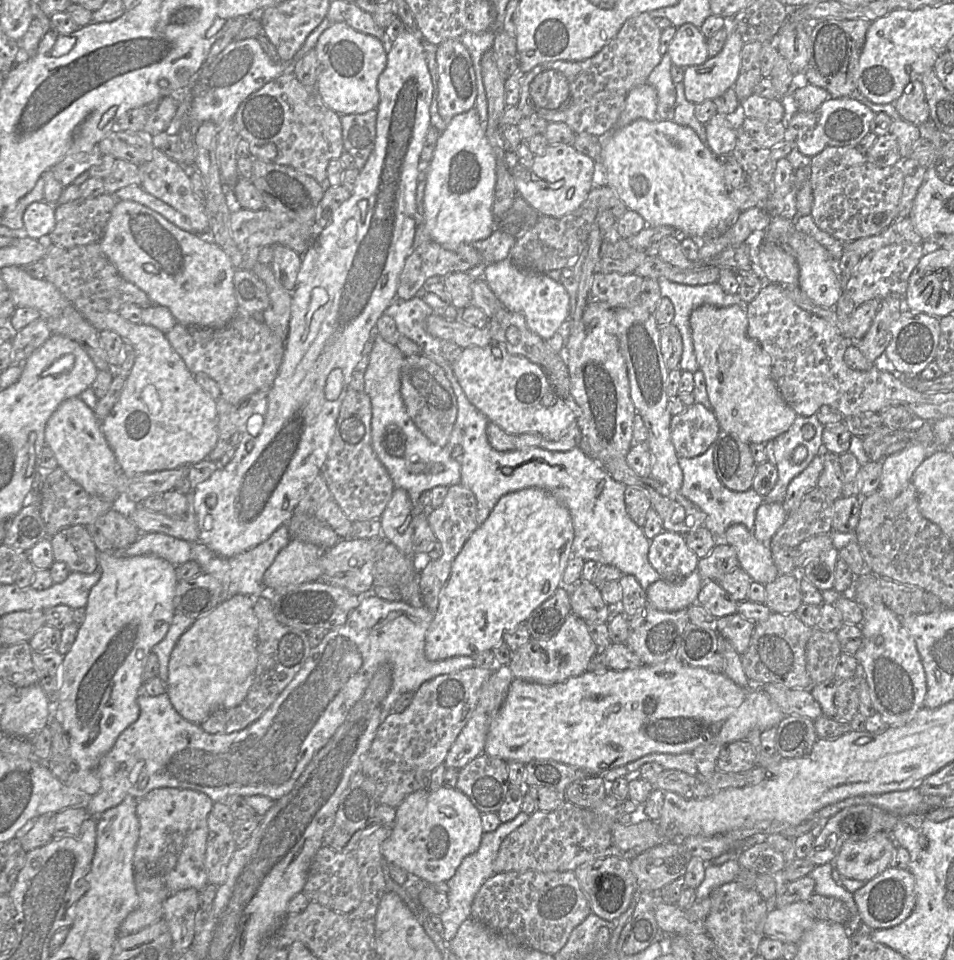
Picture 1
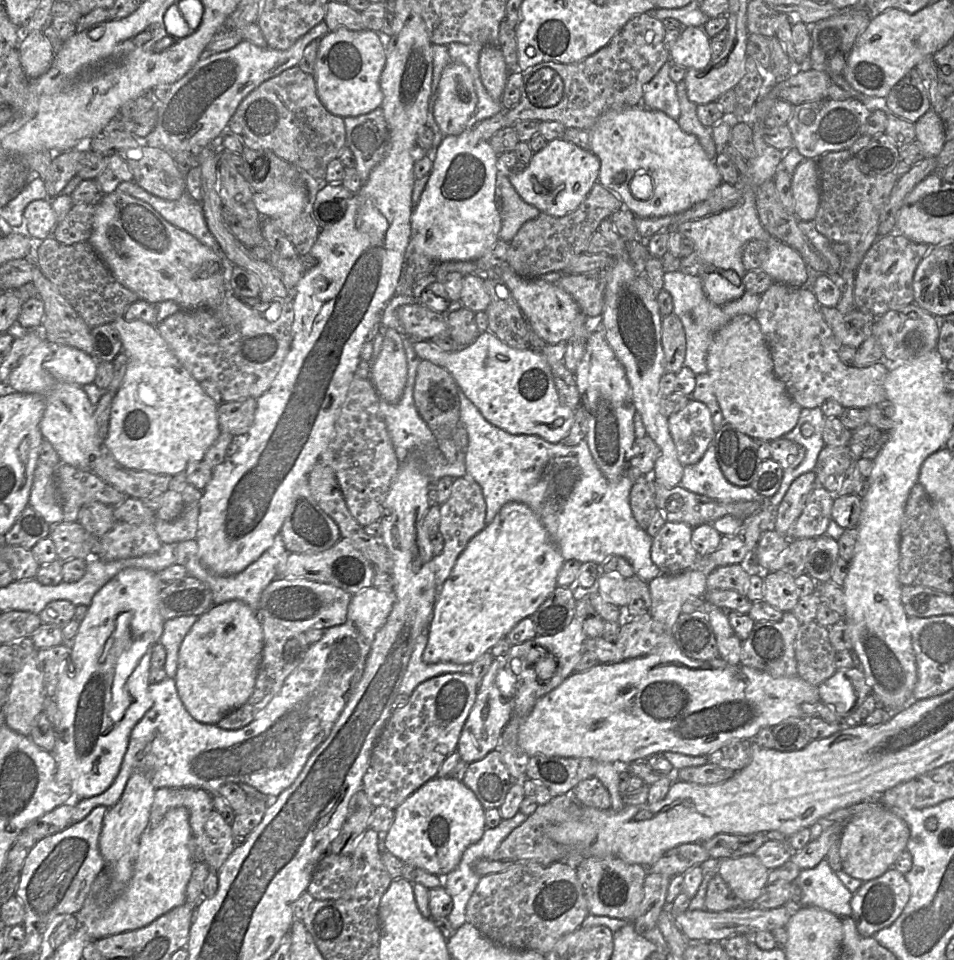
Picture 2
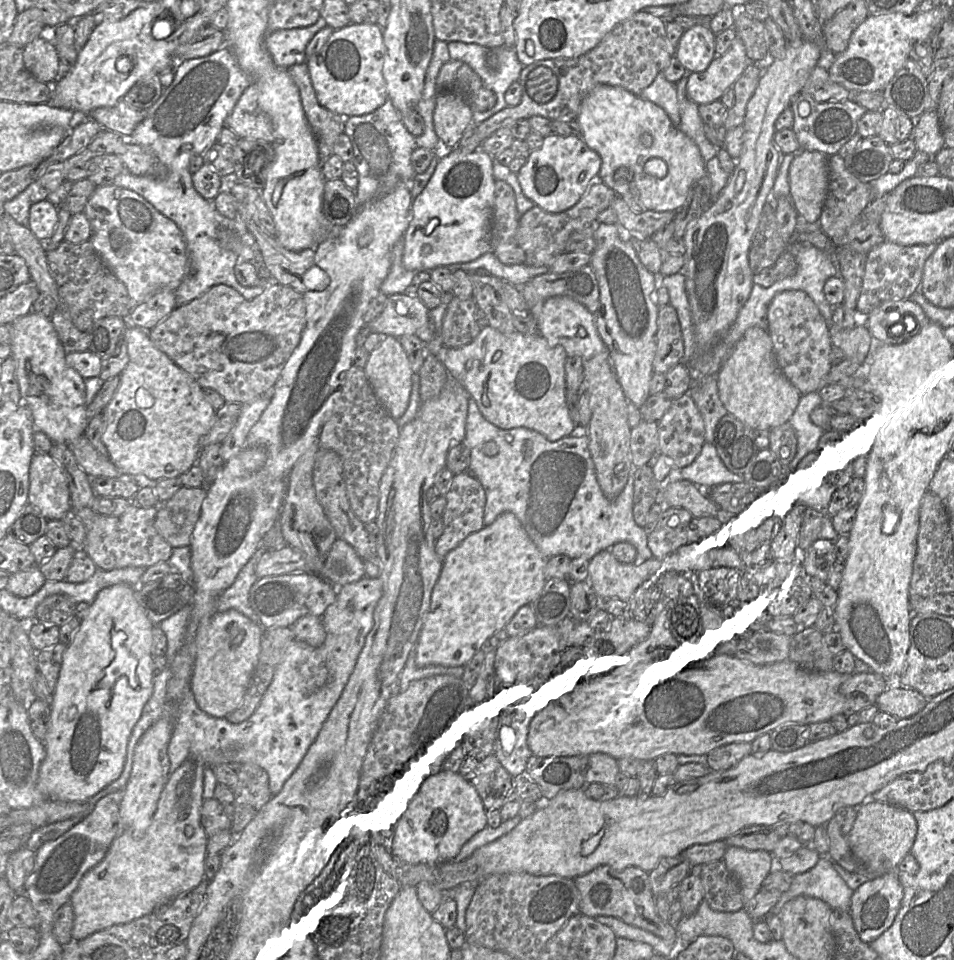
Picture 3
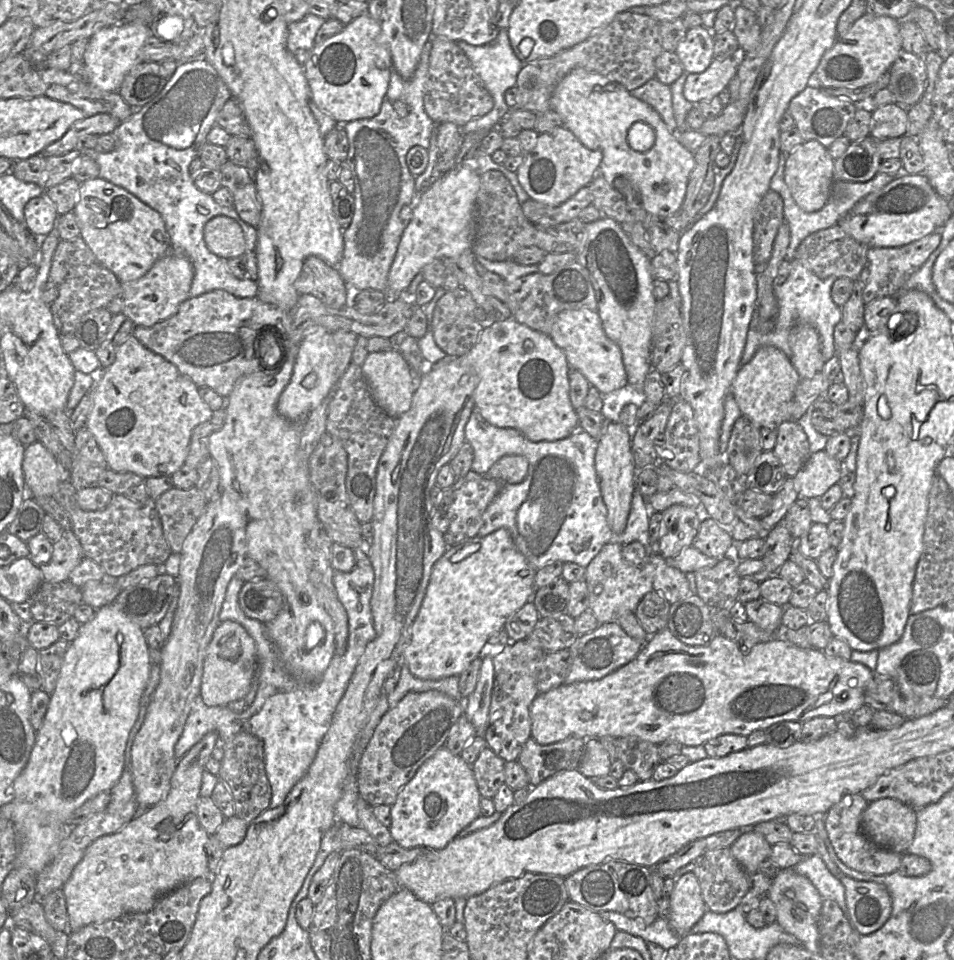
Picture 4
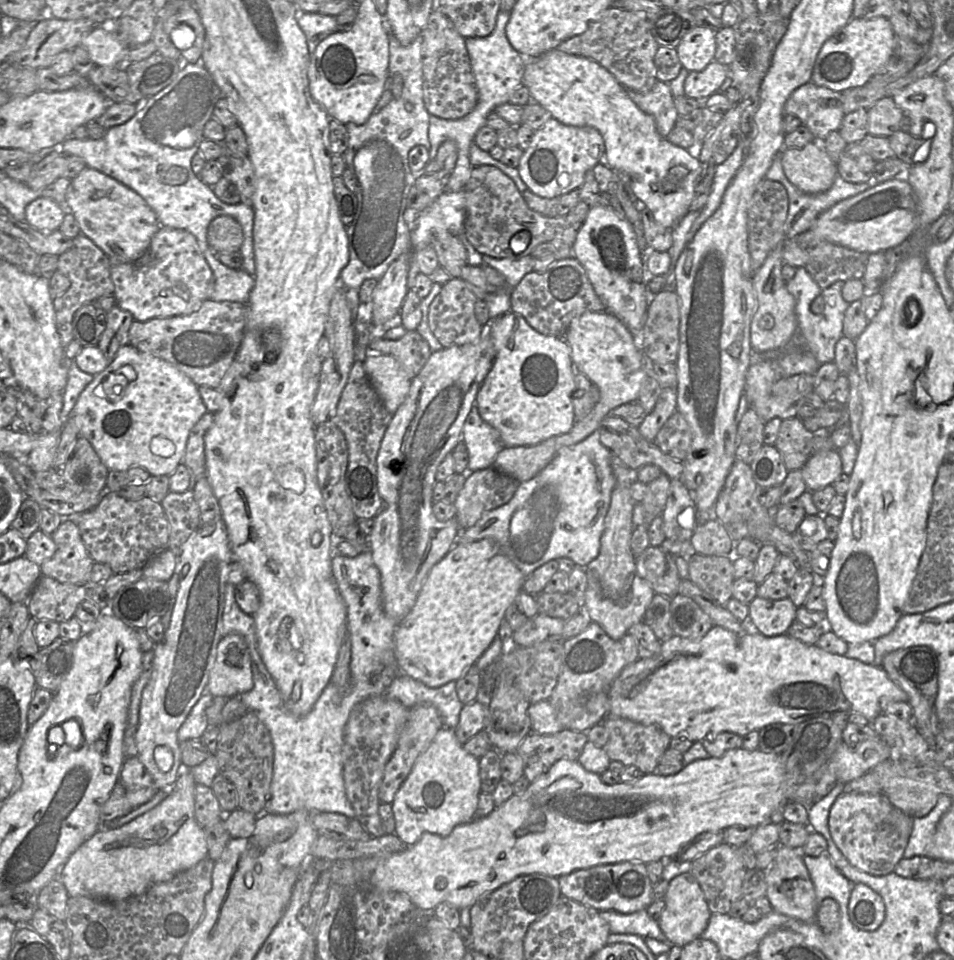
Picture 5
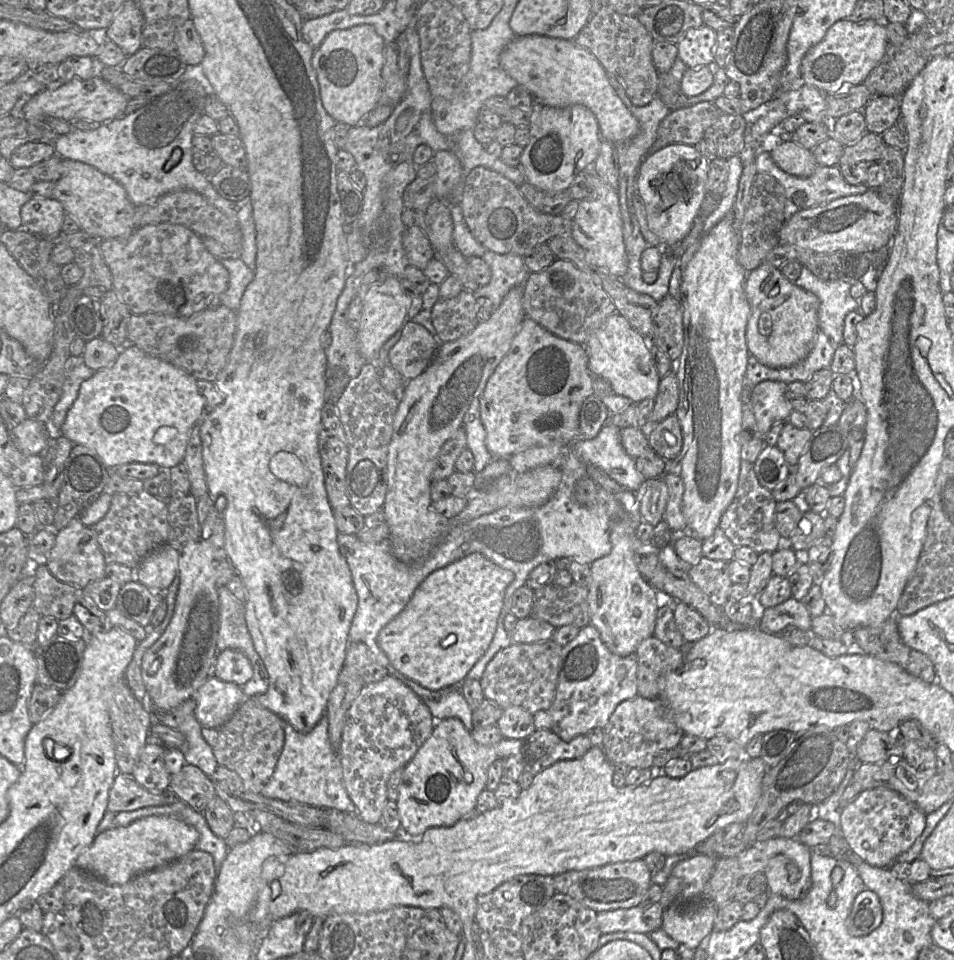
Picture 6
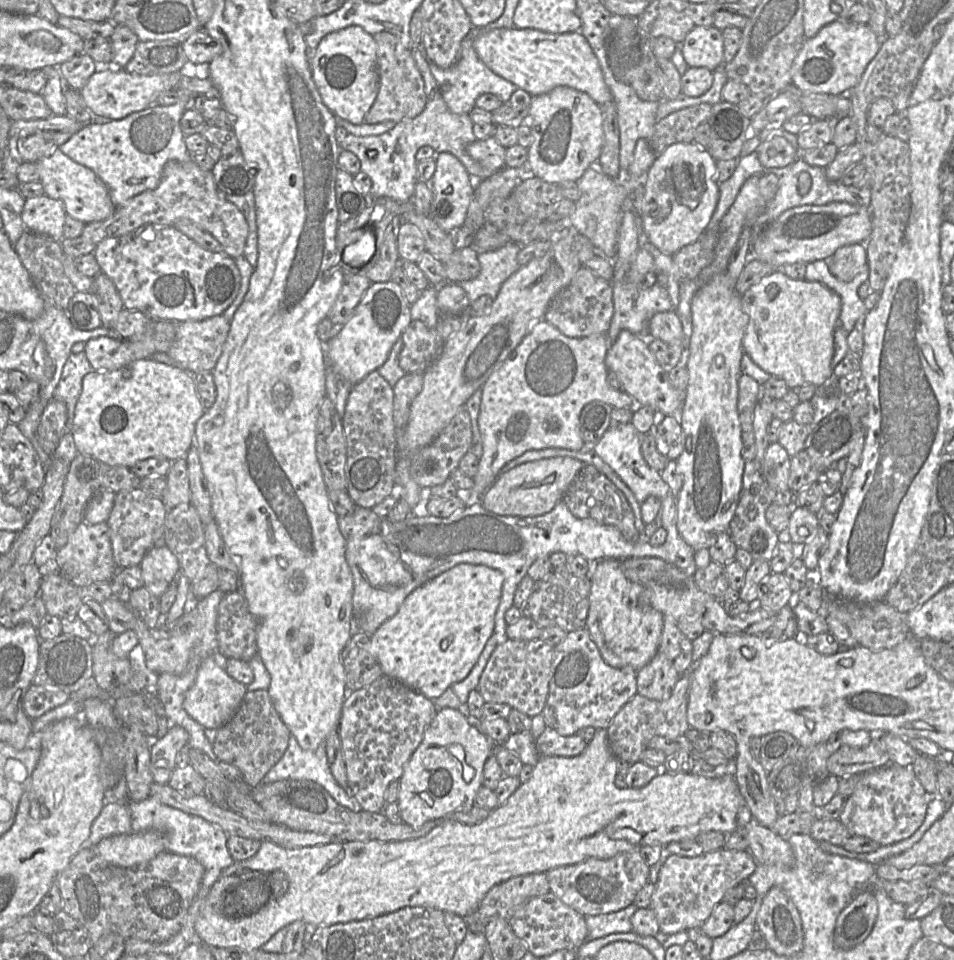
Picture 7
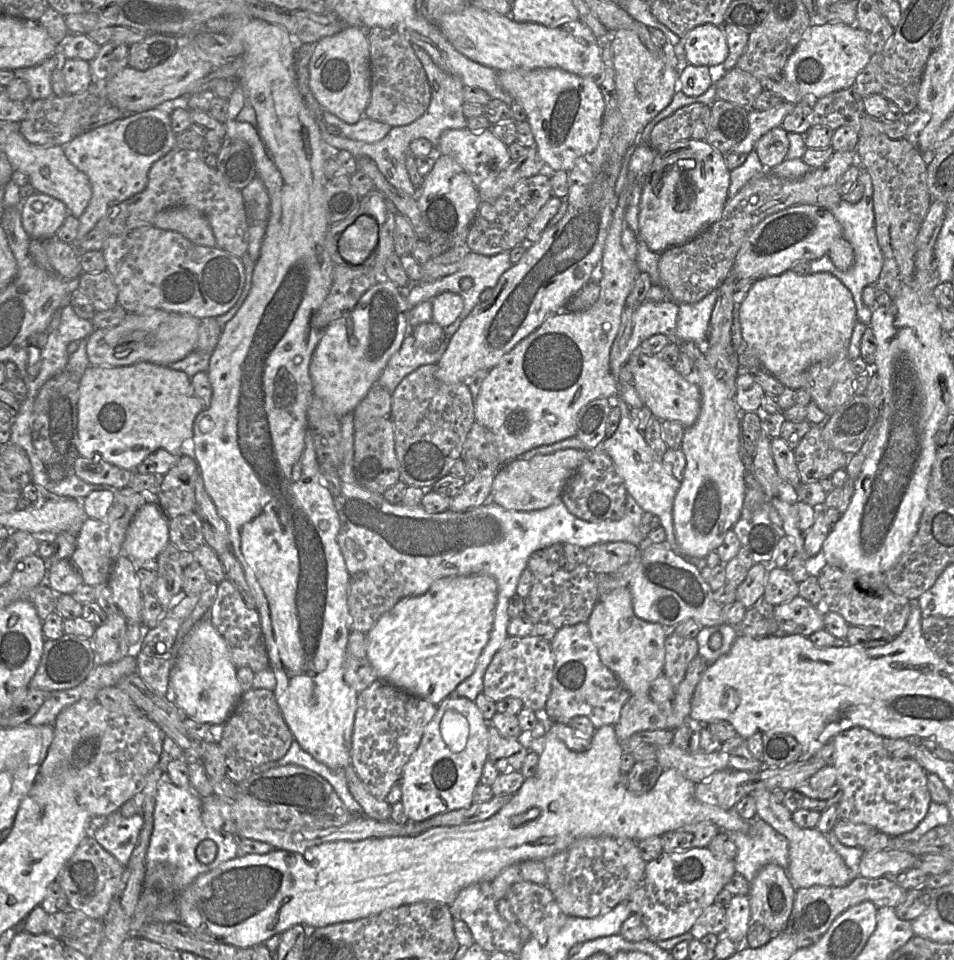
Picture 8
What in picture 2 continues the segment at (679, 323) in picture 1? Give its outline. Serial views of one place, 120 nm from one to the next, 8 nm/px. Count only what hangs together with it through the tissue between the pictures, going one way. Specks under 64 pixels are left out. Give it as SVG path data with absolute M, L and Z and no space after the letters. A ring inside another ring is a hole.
M681 271L664 273L663 289L672 296L673 313L681 320L686 335L686 356L684 366L690 368L696 375L707 373L707 354L714 334L726 325L732 318L740 314L755 317L761 295L745 292L737 300L717 305L706 296L700 276L691 276Z

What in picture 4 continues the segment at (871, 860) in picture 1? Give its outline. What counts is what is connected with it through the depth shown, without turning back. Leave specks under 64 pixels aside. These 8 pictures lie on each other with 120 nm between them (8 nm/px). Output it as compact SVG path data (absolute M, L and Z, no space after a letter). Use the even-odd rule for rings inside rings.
M894 798L870 802L861 816L862 832L877 846L905 854L914 839L916 810Z

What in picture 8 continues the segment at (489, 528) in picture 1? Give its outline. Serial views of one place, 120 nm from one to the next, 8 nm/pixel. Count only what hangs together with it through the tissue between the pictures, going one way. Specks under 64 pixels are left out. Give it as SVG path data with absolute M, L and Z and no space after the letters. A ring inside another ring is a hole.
M488 574L445 577L434 582L423 594L401 599L366 633L367 656L378 680L386 681L438 706L453 695L456 687L473 673L490 638L497 600L497 581Z

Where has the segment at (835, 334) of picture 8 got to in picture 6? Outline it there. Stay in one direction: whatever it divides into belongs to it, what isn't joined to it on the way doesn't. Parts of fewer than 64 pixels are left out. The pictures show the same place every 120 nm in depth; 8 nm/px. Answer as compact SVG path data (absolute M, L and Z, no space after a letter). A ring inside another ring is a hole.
M762 262L748 272L745 293L751 307L746 327L750 355L770 368L784 368L803 361L818 331L818 297L789 281L778 268Z

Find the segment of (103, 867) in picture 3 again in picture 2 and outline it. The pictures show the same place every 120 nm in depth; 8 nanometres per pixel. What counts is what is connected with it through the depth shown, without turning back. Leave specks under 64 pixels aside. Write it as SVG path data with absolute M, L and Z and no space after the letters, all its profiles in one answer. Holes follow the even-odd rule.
M185 807L173 808L165 814L162 821L156 827L149 827L148 825L143 832L139 842L133 875L123 891L111 902L99 902L97 896L93 897L91 892L89 892L83 907L76 914L79 925L86 928L93 940L137 930L149 925L160 916L185 903L186 888L194 865L191 850L189 812Z

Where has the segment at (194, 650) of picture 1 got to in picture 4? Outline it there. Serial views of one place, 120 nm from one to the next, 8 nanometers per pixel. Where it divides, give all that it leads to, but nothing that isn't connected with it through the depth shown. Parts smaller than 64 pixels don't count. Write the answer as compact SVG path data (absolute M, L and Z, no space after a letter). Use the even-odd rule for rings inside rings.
M222 621L206 649L199 696L207 706L227 706L249 692L256 671L257 648L254 639L241 624Z

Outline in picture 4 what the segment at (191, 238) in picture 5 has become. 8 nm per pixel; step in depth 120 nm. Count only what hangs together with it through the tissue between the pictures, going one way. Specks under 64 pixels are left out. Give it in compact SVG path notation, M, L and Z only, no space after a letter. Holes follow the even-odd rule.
M169 252L158 259L153 266L137 280L121 283L123 297L122 312L134 326L150 327L174 315L179 305L189 298L194 277L190 260L183 254Z

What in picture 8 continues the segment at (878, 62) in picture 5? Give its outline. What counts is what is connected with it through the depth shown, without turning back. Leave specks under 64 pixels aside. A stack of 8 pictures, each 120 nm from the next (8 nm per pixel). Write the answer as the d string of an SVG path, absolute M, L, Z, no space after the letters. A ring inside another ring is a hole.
M812 23L788 58L782 73L805 98L818 100L851 87L871 57L867 35L859 27L844 23Z

